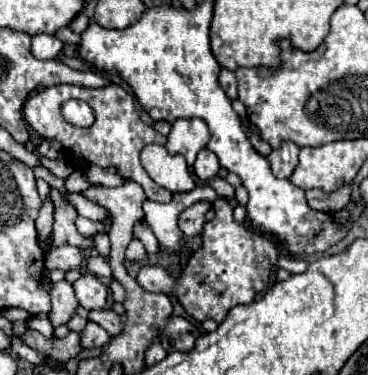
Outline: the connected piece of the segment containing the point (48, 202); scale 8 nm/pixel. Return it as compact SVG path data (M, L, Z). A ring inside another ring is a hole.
M47 197L47 199L45 199L45 203L43 203L43 207L41 207L39 219L37 219L37 223L35 223L37 233L39 233L39 243L41 243L41 247L45 249L45 253L49 251L49 247L45 245L45 237L47 237L47 235L51 233L51 229L53 229L53 213L55 213L53 199L51 199L51 197Z

